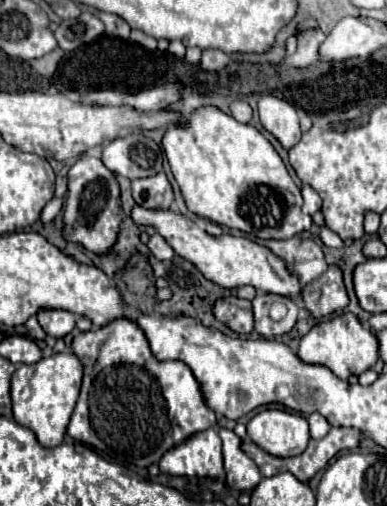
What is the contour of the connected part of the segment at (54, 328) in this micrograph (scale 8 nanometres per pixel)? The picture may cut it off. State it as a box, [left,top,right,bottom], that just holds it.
[37,310,75,338]

